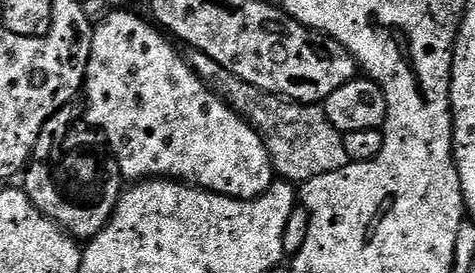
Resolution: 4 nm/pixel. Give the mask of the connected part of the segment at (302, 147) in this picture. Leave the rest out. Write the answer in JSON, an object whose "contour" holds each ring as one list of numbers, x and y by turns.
{"contour":[[191,50,188,55,190,68,210,86,211,91,246,122,264,141,268,157,275,172,283,180,295,185,308,182,312,177,324,173,336,173,350,163,348,152,344,149,344,134,328,121,325,106,317,103,299,103,296,99,284,99,273,95,256,85,248,85,236,73,228,73,224,65,216,65,208,53]]}

